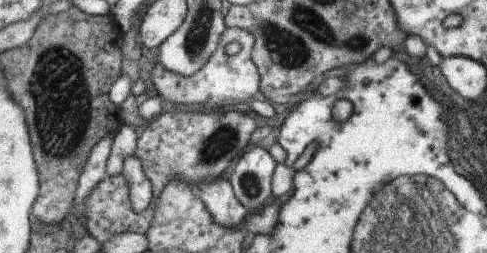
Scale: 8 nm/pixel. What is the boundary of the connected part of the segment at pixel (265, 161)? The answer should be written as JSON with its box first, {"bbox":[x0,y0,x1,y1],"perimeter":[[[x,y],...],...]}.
{"bbox":[230,146,277,212],"perimeter":[[[253,146],[245,152],[243,157],[238,158],[237,165],[234,166],[233,173],[230,175],[230,181],[233,184],[237,197],[249,212],[260,211],[265,207],[271,191],[271,183],[273,183],[273,173],[275,173],[277,161],[271,157],[271,153],[265,147]]]}

